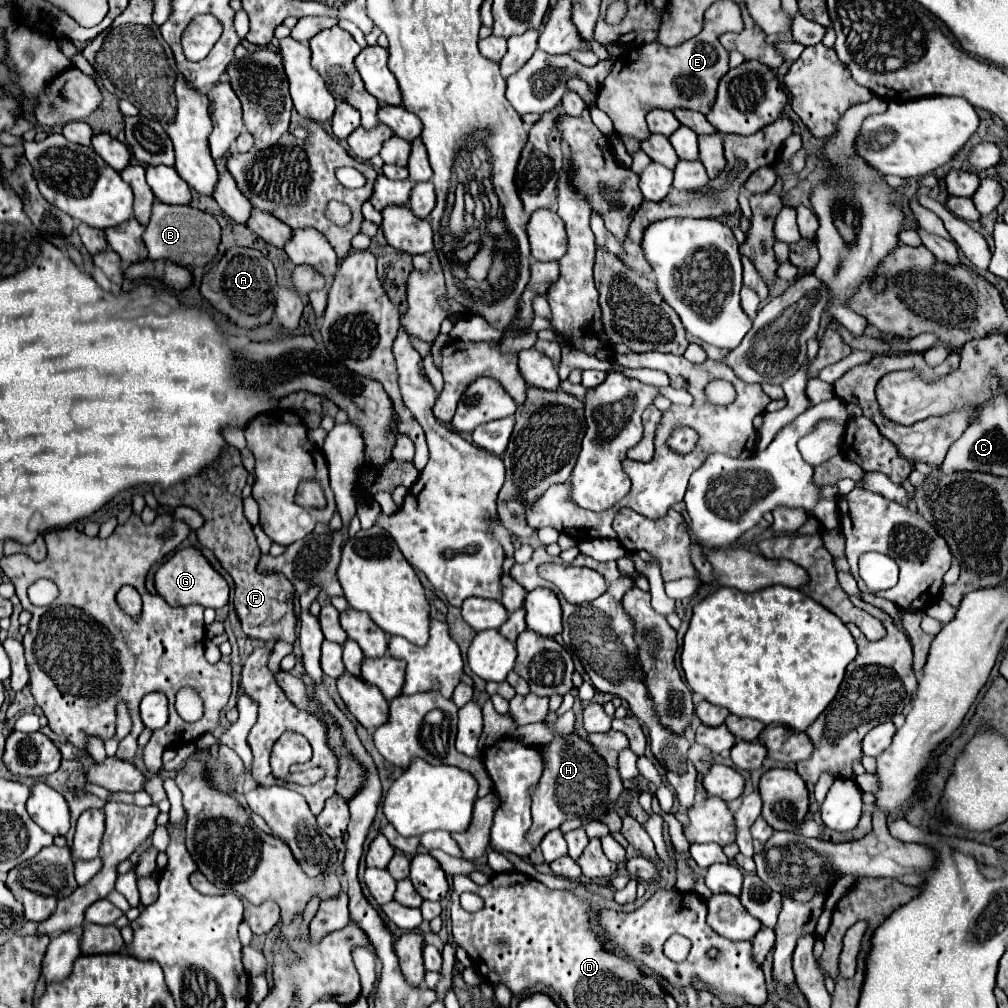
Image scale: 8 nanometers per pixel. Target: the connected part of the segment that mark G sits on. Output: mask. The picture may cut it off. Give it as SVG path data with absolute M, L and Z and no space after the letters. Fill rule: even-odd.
M189 546L179 552L175 552L173 558L169 558L155 574L155 588L171 606L211 606L211 608L223 608L229 600L229 584L227 580L209 564L209 560L203 556L201 550Z

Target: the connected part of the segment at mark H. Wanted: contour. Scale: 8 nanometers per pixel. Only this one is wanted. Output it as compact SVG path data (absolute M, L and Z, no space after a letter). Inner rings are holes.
M577 734L571 736L571 744L563 738L555 738L555 742L543 746L541 752L545 770L533 794L533 826L527 832L527 840L535 848L549 830L559 828L565 820L571 820L577 814L581 814L581 818L589 816L589 820L599 820L609 808L615 806L623 792L619 772L609 768L593 746L587 740L581 740Z

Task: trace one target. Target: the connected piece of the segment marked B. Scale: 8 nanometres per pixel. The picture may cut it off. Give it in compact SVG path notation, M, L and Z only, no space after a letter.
M153 204L151 222L143 234L143 242L149 250L149 260L169 260L189 266L207 266L215 256L221 242L221 226L215 216L209 216L191 206L171 206L171 204Z

